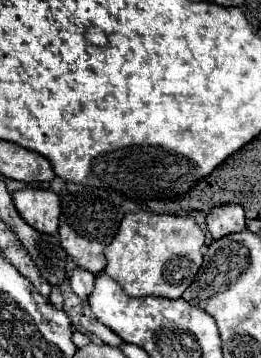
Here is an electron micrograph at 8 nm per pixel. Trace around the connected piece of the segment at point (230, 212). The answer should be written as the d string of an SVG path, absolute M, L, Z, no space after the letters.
M221 205L213 207L207 215L207 229L211 231L213 239L221 239L231 233L245 231L245 213L239 205Z

